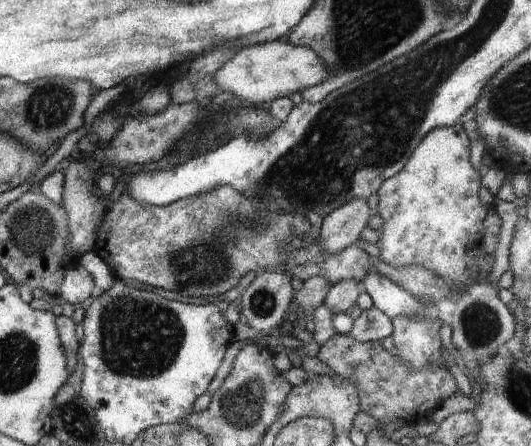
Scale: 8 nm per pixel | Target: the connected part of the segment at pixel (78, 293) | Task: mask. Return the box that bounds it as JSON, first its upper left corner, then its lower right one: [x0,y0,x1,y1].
[58,264,98,307]

